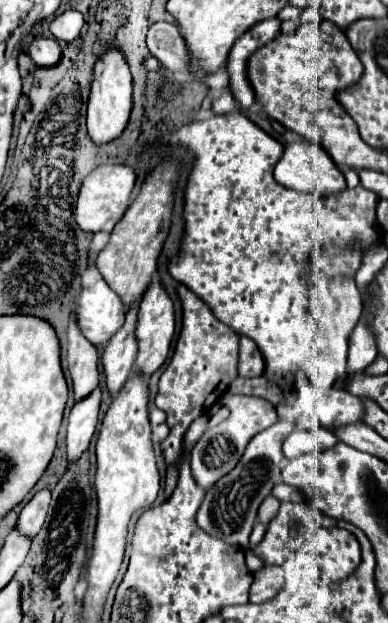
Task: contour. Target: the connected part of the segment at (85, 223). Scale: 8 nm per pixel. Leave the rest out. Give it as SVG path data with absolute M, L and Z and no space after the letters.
M115 163L115 165L101 165L97 167L81 185L75 217L83 231L107 231L115 227L115 223L123 217L123 213L129 207L133 189L135 189L135 167L131 163Z

